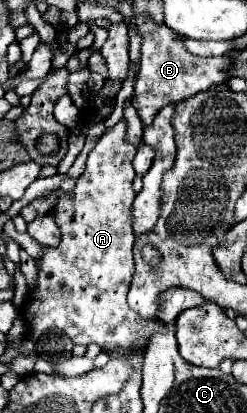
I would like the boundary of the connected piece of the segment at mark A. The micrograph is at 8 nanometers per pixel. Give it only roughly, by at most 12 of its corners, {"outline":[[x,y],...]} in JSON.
{"outline":[[125,125],[61,193],[19,307],[27,341],[63,329],[125,351],[165,327],[127,305],[135,147]]}

